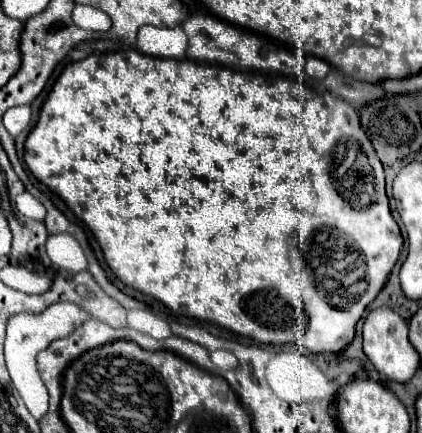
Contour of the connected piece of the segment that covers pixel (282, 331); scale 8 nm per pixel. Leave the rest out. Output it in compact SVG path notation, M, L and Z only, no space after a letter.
M129 47L113 53L89 53L85 59L67 65L55 81L41 107L39 121L25 141L23 159L29 171L55 191L91 229L107 265L121 283L161 301L175 315L211 321L259 343L301 343L311 353L339 353L353 341L355 323L385 285L403 247L399 225L391 215L385 195L383 165L359 125L357 111L327 91L317 93L285 77L267 77L263 73L257 77L221 65L159 59Z

